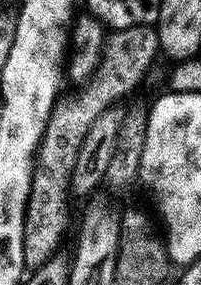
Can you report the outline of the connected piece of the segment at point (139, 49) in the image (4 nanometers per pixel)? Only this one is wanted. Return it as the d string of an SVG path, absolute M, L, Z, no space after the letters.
M133 25L120 31L112 30L104 44L101 62L94 72L95 80L76 99L71 99L68 103L60 102L52 109L47 128L43 130L43 140L39 142L39 150L35 153L35 170L31 173L27 212L23 218L23 261L28 268L39 267L48 256L56 252L58 247L55 246L58 245L59 238L67 227L67 203L63 197L69 193L71 169L77 159L81 141L85 141L85 133L89 133L93 121L97 121L97 117L101 117L103 111L116 106L120 102L118 99L125 98L146 77L147 70L154 65L155 58L160 58L160 55L159 38L154 26Z

